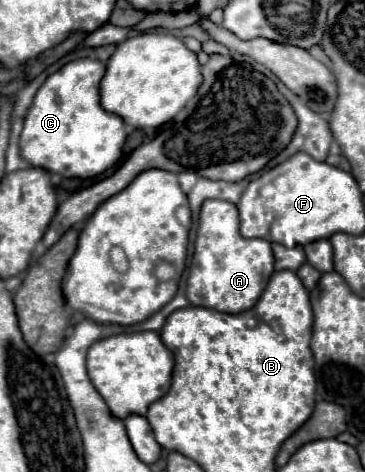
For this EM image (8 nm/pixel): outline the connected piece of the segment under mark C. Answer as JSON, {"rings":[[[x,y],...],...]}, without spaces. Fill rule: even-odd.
{"rings":[[[75,59],[49,75],[37,91],[29,113],[25,115],[19,139],[21,155],[33,165],[63,177],[97,177],[113,167],[123,155],[125,121],[107,113],[99,103],[99,83],[105,75],[105,63],[99,59]]]}

